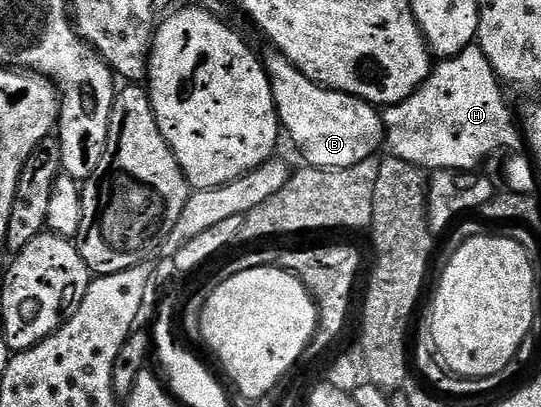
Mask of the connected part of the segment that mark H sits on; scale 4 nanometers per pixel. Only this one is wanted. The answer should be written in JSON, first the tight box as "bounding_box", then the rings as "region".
{"bounding_box":[383,43,517,171],"region":[[[473,43],[458,55],[443,58],[432,72],[406,100],[389,105],[383,110],[384,140],[389,154],[411,165],[419,165],[425,171],[437,169],[475,170],[493,153],[505,152],[500,145],[500,129],[517,129],[509,107],[502,95],[502,85],[490,67],[479,44]]]}

